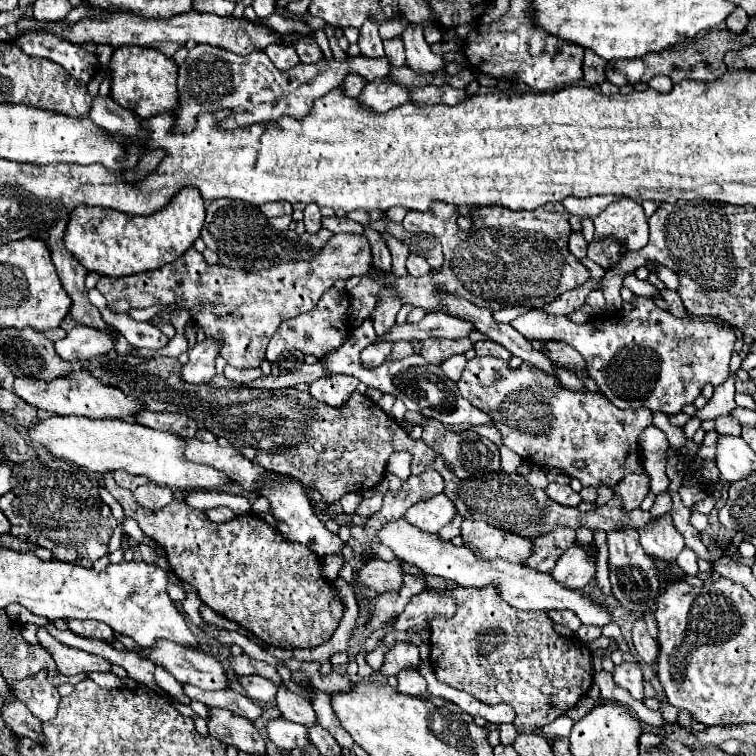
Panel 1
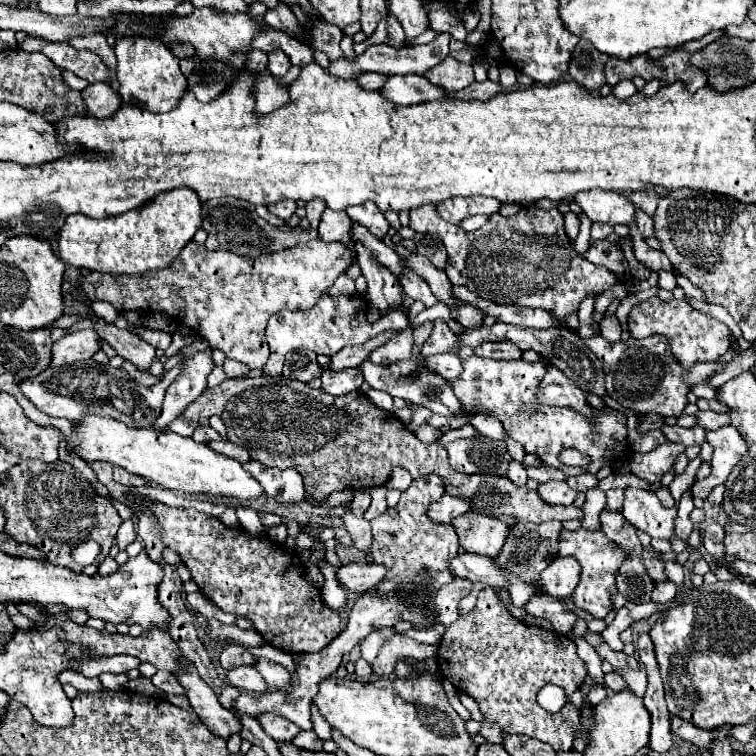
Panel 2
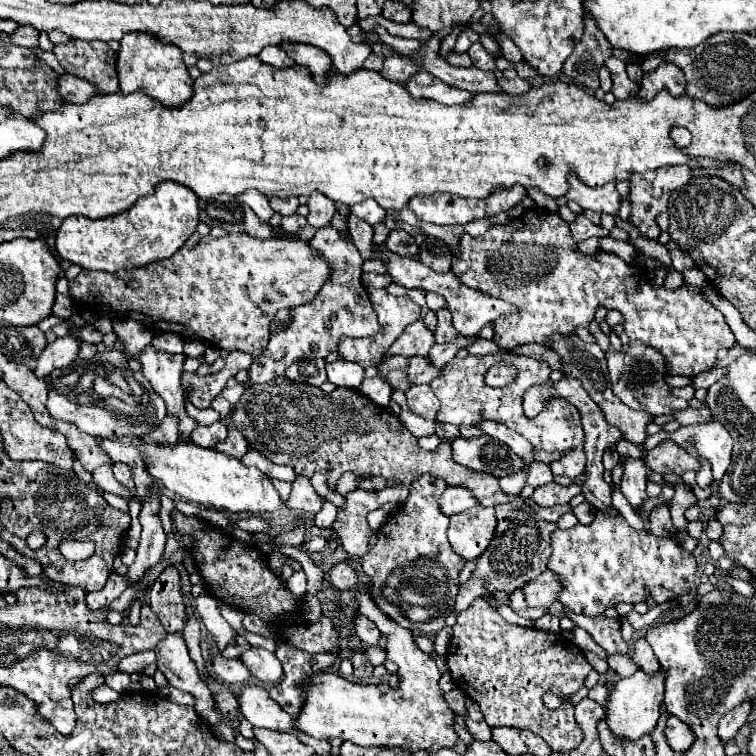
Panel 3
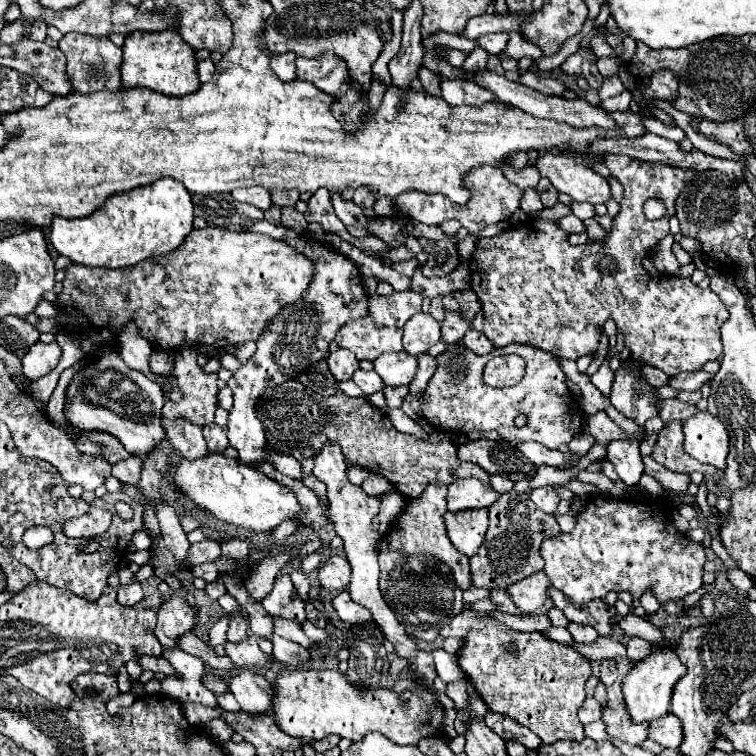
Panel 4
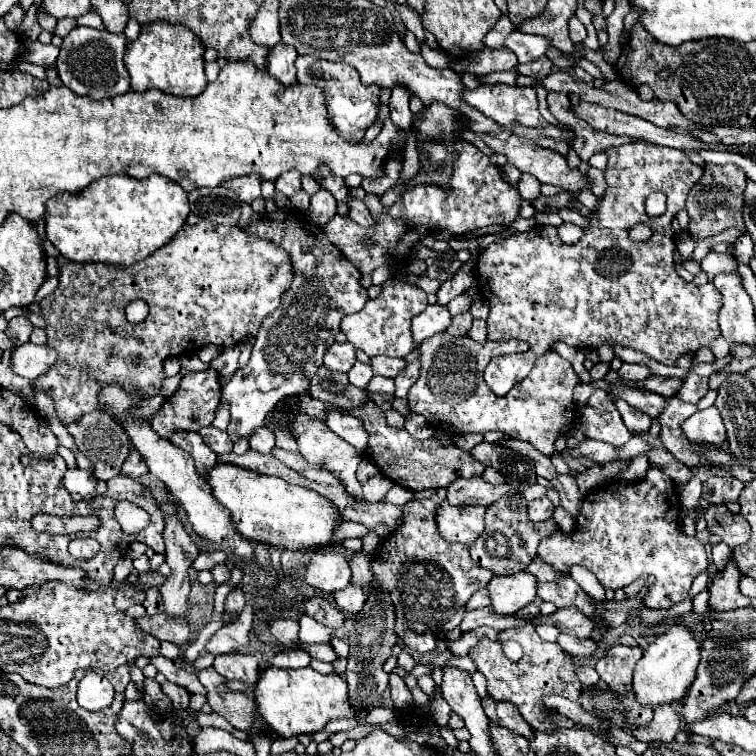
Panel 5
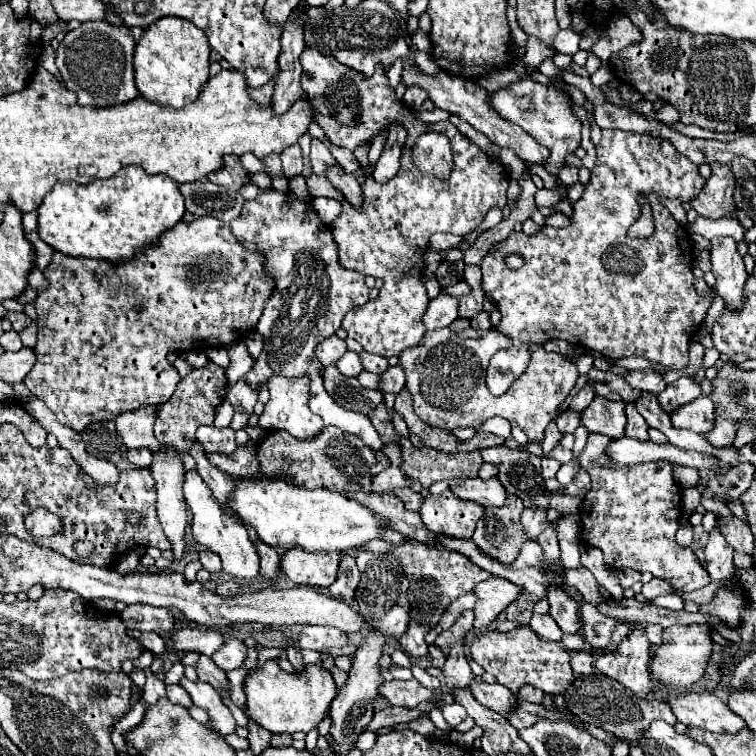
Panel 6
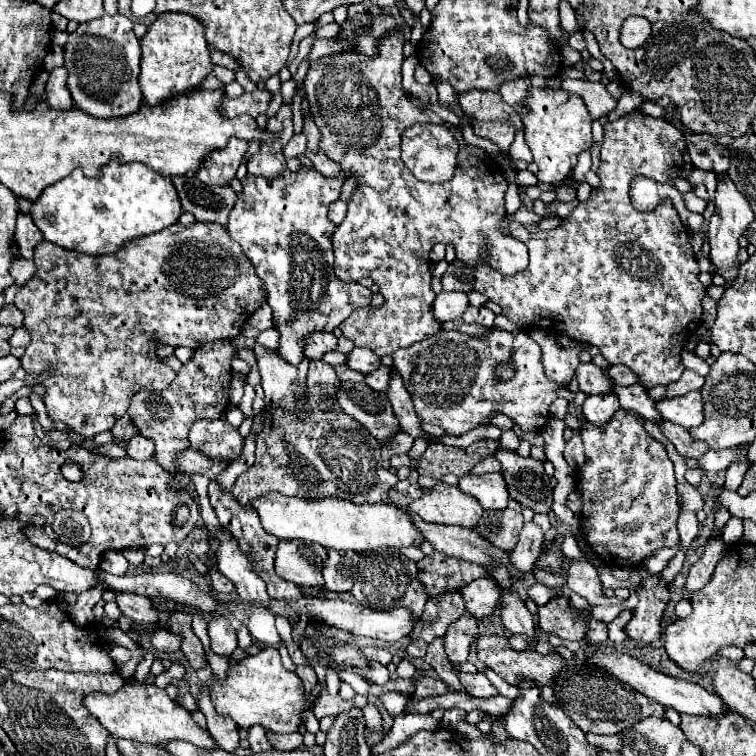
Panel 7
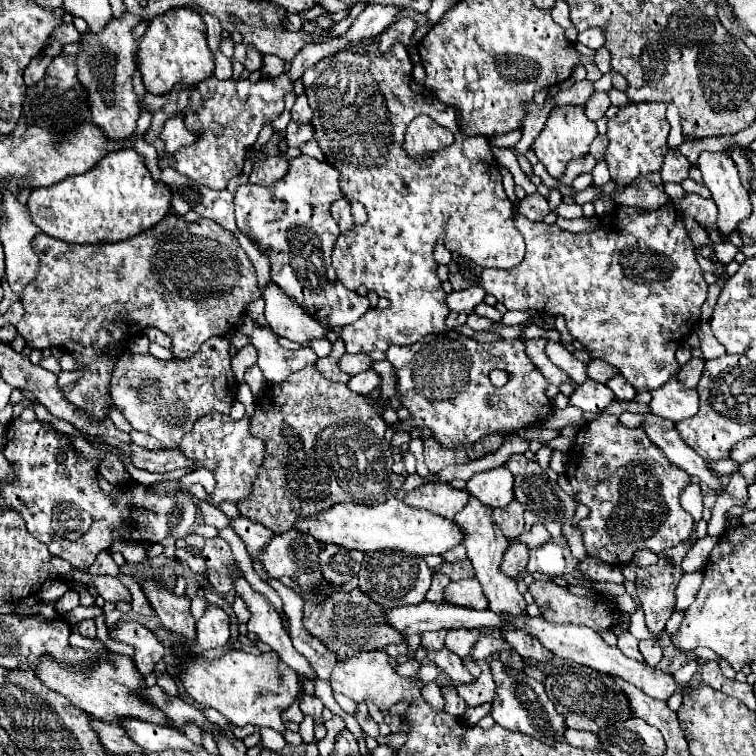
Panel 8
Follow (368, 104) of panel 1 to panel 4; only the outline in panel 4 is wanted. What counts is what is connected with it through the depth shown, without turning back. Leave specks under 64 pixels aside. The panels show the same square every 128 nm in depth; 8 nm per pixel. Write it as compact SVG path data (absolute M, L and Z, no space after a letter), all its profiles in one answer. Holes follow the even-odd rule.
M438 74L440 78L440 90L442 90L442 98L450 104L450 106L460 106L460 104L472 104L472 106L480 106L484 102L496 100L492 92L482 90L480 86L468 82L468 80L452 80L446 78L442 74Z

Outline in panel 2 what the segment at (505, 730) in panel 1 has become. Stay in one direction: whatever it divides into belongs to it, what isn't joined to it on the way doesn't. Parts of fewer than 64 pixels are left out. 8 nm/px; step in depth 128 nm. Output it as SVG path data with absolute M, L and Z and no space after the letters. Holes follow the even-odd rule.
M482 722L482 730L480 734L488 740L488 742L502 742L504 738L504 732L498 724L492 724L492 722Z

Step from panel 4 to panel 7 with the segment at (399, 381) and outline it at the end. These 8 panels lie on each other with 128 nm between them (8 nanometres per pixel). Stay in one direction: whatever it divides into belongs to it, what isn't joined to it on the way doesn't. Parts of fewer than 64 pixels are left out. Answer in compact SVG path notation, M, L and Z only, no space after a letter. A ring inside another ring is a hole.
M354 348L348 354L348 366L352 370L356 370L356 372L370 374L376 368L380 368L380 358L372 350L368 350L368 348Z

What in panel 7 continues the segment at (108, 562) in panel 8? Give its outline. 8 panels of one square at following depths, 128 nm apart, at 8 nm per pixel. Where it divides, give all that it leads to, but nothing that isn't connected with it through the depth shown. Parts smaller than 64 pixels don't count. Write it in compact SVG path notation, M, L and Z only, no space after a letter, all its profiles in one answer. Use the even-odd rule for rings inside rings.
M86 590L84 594L80 594L78 600L76 600L76 604L74 604L72 610L70 610L72 620L74 620L78 626L90 624L90 622L94 620L92 608L94 608L94 604L96 604L100 598L102 598L102 590L90 590L90 592Z

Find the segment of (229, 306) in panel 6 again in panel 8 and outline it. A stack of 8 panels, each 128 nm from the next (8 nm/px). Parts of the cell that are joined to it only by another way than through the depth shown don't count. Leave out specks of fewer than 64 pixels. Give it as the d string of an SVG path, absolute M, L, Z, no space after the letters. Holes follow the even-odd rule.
M172 214L152 230L134 238L96 246L68 246L66 242L56 242L56 238L44 238L44 234L38 234L32 240L32 248L38 254L42 268L20 294L26 314L18 322L16 330L32 350L62 348L72 354L76 370L84 370L84 376L64 386L64 398L96 422L108 418L108 412L114 406L110 396L110 378L114 362L126 350L130 338L144 334L150 326L158 328L172 338L174 356L188 358L208 338L234 334L246 312L244 306L262 296L256 284L254 266L234 234L228 234L228 230L216 226L216 222L208 222L206 218L186 222L182 216Z

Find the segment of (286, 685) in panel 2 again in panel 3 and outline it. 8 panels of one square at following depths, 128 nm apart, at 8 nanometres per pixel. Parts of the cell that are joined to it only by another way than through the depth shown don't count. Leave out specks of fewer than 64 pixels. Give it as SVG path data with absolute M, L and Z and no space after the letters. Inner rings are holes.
M250 648L244 654L242 662L248 666L252 676L258 678L264 684L274 684L284 674L280 660L272 652L266 652L266 650L260 650L260 648Z

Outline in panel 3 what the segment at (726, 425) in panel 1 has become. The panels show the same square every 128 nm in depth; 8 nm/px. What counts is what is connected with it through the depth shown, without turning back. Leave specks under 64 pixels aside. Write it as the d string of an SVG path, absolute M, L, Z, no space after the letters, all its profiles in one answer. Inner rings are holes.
M702 406L702 408L686 408L686 410L678 410L674 420L678 420L682 426L706 424L706 422L712 422L712 412L706 406Z

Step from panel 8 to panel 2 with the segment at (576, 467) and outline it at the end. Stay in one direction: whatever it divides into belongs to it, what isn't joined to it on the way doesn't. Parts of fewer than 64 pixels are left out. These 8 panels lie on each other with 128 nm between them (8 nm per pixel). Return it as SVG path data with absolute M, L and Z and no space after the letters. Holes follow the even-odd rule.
M594 334L590 338L584 338L584 344L596 354L596 358L604 364L604 380L606 380L606 392L610 398L614 398L620 406L634 410L634 412L656 412L662 416L680 416L682 410L688 404L688 392L694 384L710 380L714 374L720 372L720 368L726 366L722 360L714 362L696 362L690 368L684 368L680 362L676 362L668 338L660 334L652 334L648 338L630 338L620 342L608 342L600 334ZM580 528L576 532L570 532L570 530L562 532L558 556L574 556L582 566L580 584L576 586L576 590L572 594L576 608L590 612L596 618L606 618L608 612L612 610L610 594L616 592L616 582L614 582L616 570L620 568L620 562L624 562L624 554L620 554L620 550L616 550L616 546L612 546L612 542L608 542L608 538L604 538L602 530L592 532L592 530ZM644 550L644 564L646 564L646 570L648 570L648 574L652 576L652 580L654 580L654 582L658 582L658 580L666 578L662 560L658 560L658 558L656 558L652 552L648 552L648 550Z

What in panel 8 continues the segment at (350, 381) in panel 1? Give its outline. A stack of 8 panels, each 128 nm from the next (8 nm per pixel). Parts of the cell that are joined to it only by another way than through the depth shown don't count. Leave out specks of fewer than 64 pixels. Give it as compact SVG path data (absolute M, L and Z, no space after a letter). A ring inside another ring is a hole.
M268 282L262 298L266 300L266 320L278 336L306 348L312 338L326 338L330 332L314 318L308 318L308 314L304 314L304 310L300 310L300 306L296 306L290 298L284 298L284 294L280 294L272 282Z

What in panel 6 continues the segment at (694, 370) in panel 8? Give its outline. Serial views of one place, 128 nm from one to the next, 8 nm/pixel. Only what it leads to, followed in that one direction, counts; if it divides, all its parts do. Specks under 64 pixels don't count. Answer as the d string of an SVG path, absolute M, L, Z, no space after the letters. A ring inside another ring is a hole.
M684 376L672 384L668 384L668 388L664 392L660 392L656 398L660 402L660 408L666 414L672 414L676 408L694 402L700 396L700 386L696 382L692 382L692 378Z

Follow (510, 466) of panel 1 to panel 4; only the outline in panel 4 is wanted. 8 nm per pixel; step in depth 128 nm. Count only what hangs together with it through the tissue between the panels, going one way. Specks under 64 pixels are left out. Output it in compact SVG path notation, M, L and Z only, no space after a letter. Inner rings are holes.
M492 474L490 476L490 484L492 488L498 492L498 494L504 494L504 492L510 492L514 488L514 482L504 478L504 476L498 476L498 474Z

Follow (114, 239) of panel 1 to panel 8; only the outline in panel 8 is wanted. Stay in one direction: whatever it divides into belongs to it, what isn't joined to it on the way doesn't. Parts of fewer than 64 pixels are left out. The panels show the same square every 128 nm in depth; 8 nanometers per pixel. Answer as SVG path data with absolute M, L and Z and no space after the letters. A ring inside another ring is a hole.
M118 150L102 158L92 170L80 176L70 176L58 184L36 188L28 198L28 210L32 222L44 234L56 240L68 244L98 244L98 242L120 242L156 226L160 220L172 214L170 202L172 202L172 190L168 186L156 186L144 164L144 158L136 150Z

